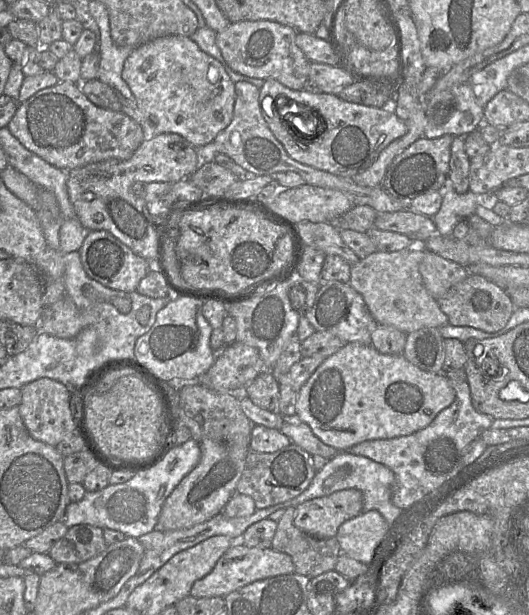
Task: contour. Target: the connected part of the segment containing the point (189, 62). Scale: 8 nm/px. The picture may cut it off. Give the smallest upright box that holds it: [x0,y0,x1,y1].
[121,36,236,147]

